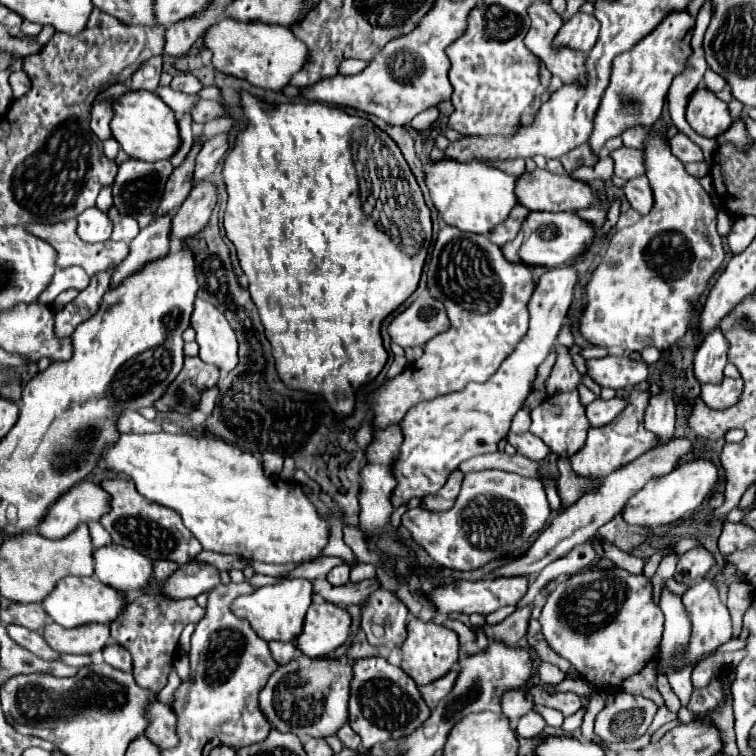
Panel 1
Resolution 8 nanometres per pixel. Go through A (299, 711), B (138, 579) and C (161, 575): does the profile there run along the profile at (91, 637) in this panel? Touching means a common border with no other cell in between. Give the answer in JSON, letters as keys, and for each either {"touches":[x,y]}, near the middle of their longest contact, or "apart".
{"A":"apart","B":"apart","C":"apart"}

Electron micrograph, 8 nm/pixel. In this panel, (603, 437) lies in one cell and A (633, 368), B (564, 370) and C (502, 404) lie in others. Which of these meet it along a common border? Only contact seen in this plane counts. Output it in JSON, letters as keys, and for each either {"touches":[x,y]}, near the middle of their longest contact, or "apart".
{"A":{"touches":[625,389]},"B":"apart","C":"apart"}

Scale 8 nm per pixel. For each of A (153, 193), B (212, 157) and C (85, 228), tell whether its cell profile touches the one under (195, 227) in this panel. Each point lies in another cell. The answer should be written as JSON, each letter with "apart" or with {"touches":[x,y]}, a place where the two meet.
{"A":"apart","B":{"touches":[200,181]},"C":"apart"}

